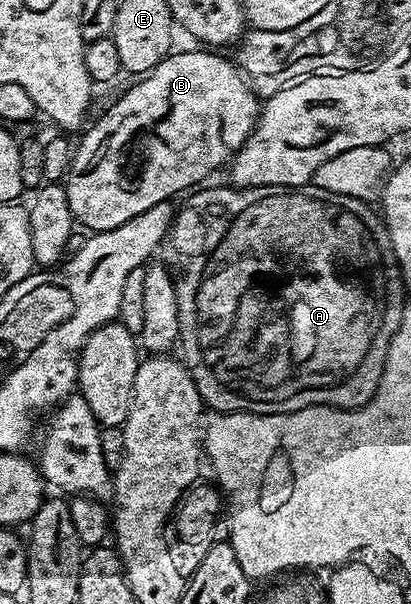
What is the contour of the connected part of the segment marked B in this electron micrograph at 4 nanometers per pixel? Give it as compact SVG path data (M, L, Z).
M199 50L203 52L178 52L172 51L161 61L152 72L146 73L91 129L88 127L82 133L83 141L77 144L71 158L71 168L67 171L65 177L65 187L68 194L68 202L74 219L84 224L85 227L91 228L92 233L104 232L110 228L121 226L129 222L137 214L149 210L158 204L166 204L178 192L186 193L196 186L202 185L206 176L211 176L219 167L226 165L236 152L241 150L241 146L249 138L249 134L255 129L255 121L259 119L261 111L260 97L256 96L251 90L250 83L245 79L242 72L230 59L218 56L215 50Z

